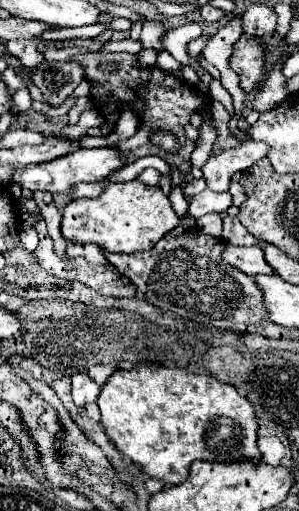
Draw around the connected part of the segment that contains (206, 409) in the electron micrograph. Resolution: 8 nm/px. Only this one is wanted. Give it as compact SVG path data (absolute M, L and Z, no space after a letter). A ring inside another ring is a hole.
M135 365L133 369L117 369L109 379L107 383L103 385L101 393L99 393L99 399L97 399L97 405L101 409L101 423L105 427L105 433L107 437L115 443L117 451L129 459L131 463L135 465L141 465L143 473L149 475L151 479L159 479L163 481L167 487L173 487L173 485L181 485L187 475L189 475L189 465L193 461L211 461L211 463L235 463L235 461L253 461L257 463L261 459L261 453L257 449L257 419L255 419L255 411L251 407L251 403L241 397L235 387L227 385L227 383L221 383L217 379L213 379L211 375L193 375L189 373L187 369L165 369L165 367L147 367L147 365Z

